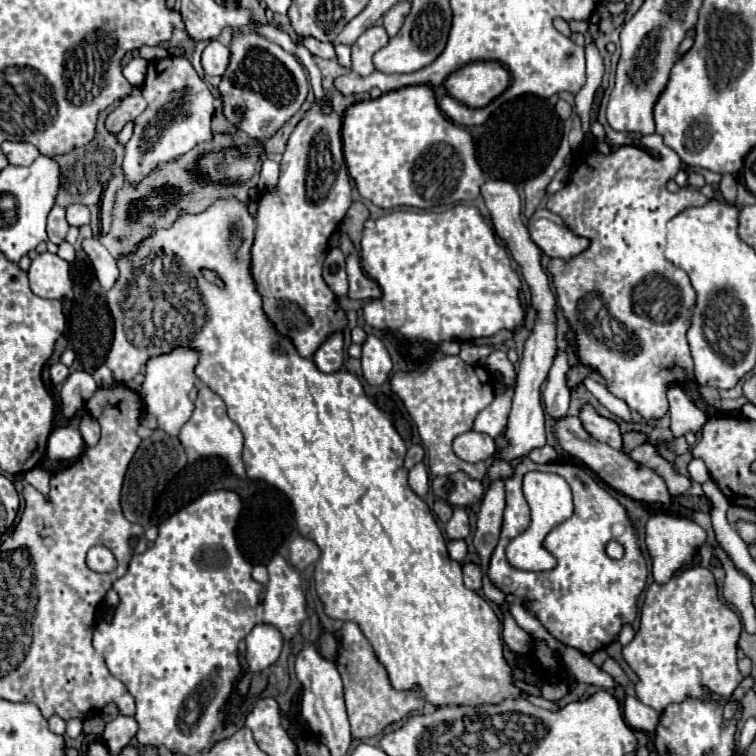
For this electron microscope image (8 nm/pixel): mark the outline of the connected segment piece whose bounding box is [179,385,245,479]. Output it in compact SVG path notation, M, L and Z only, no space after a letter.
M205 385L199 387L199 397L195 401L195 411L191 415L191 421L187 421L187 425L181 429L179 439L183 441L190 463L193 463L199 457L219 457L219 459L223 459L227 463L227 467L231 469L233 475L237 475L241 479L245 477L245 463L241 459L243 433L227 417L227 409L225 409L223 399L219 395L215 395L215 393L211 393L211 389L207 389Z

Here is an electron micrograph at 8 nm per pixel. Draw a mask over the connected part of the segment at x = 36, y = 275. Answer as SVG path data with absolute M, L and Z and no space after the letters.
M41 253L33 259L29 269L29 285L35 295L45 299L70 297L73 282L67 261L53 253Z

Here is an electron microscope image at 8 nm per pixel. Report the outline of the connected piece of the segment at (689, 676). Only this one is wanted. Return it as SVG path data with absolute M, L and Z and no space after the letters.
M693 567L683 571L683 579L679 575L674 575L663 585L653 583L645 593L645 605L641 609L641 627L635 639L627 647L623 647L625 661L639 677L635 685L637 697L645 705L661 713L669 703L679 703L687 695L701 697L703 687L719 695L731 695L743 681L743 675L737 667L739 635L741 635L741 619L723 601L719 601L717 585L709 569Z

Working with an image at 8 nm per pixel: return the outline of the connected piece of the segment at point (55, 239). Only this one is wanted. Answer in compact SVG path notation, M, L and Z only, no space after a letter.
M55 205L47 217L47 235L49 235L49 241L55 243L55 245L61 245L65 241L65 235L67 235L67 219L65 219L65 209Z

